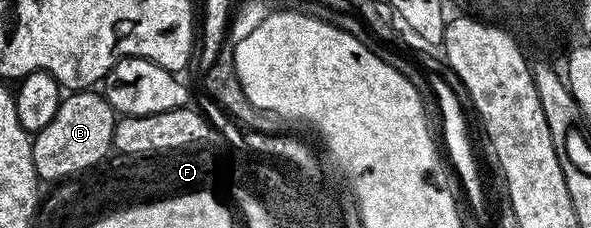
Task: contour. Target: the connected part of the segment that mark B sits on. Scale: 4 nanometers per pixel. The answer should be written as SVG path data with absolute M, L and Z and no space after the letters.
M73 90L62 99L55 118L32 137L33 161L42 181L60 182L76 172L85 172L100 164L110 155L113 146L113 131L118 117L104 95L97 90Z

